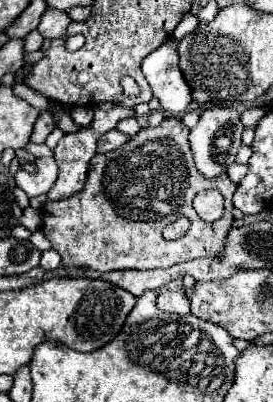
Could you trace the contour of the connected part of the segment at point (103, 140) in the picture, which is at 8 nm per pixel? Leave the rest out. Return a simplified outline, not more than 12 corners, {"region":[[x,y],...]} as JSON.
{"region":[[111,130],[99,138],[97,152],[111,152],[127,142],[129,134]]}

